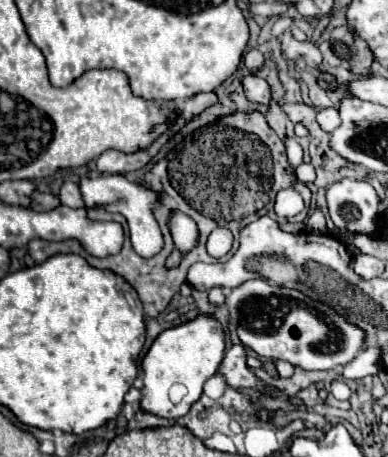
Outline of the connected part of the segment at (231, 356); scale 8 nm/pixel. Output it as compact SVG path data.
M241 344L231 346L225 352L225 358L223 358L221 366L219 366L219 374L225 378L227 386L231 386L231 388L253 388L253 390L257 390L257 392L261 392L265 396L271 396L271 398L285 398L295 408L303 406L299 396L287 396L279 388L267 386L261 378L257 378L253 374L253 370L249 370L247 364L245 364L245 348Z

